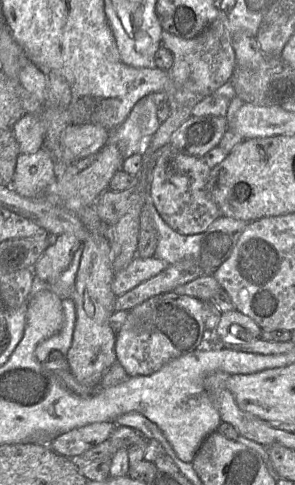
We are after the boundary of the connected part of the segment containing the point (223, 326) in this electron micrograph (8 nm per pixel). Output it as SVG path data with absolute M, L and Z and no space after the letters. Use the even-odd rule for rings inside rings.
M234 309L222 313L215 332L223 345L227 346L248 343L259 338L263 330L252 318Z

